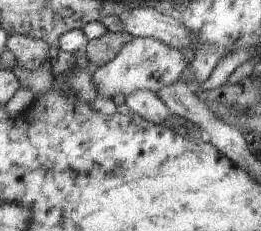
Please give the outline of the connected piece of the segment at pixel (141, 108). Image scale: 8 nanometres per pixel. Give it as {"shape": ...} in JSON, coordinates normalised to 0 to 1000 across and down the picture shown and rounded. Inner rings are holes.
{"shape":[[[529,390],[498,407],[483,420],[479,450],[494,481],[605,541],[644,524],[663,489],[640,446],[582,390]]]}

